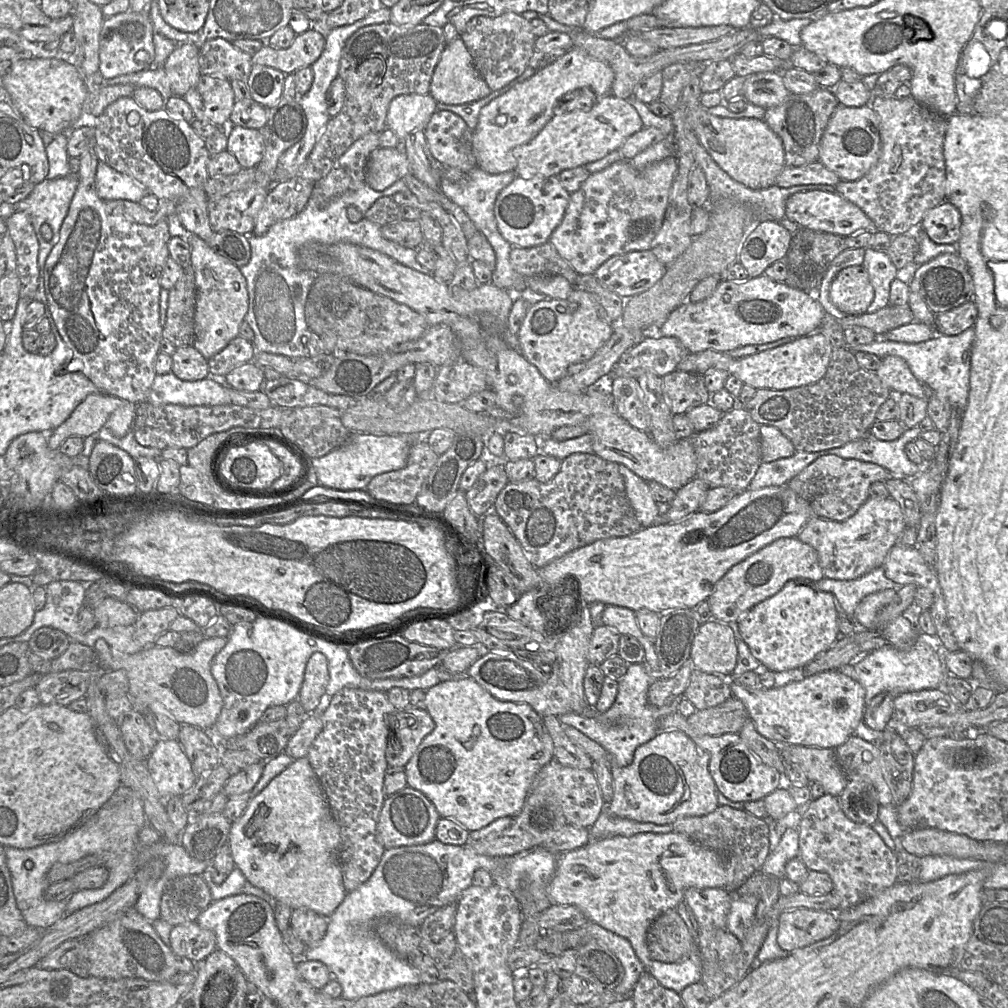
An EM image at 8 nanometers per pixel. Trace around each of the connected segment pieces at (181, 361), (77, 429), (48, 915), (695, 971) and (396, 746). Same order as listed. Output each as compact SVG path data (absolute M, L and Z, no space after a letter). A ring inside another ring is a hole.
M193 346L177 347L171 358L171 372L183 381L197 381L209 376L208 359Z
M104 393L88 395L65 422L47 433L48 447L57 450L69 437L86 438L96 435L106 425L110 415L122 406L124 401L126 400Z
M120 786L89 821L66 838L28 849L4 846L16 905L26 924L43 931L65 915L104 901L153 858L162 858L165 861L164 873L158 880L151 881L145 887L133 907L149 921L159 920L161 898L168 886L179 877L201 875L209 867L209 863L191 857L181 843L169 844L161 840L150 846L141 846L139 833L147 824L148 819L139 796L130 789ZM92 854L97 855L101 859L101 866L109 871L109 878L101 888L77 890L68 900L48 901L44 898L45 890L50 885L47 873L55 863L68 864Z
M700 952L675 963L651 960L650 964L645 967L645 971L654 976L663 987L680 994L686 986L700 981Z
M409 705L387 715L387 726L390 730L386 748L388 766L405 768L435 724L426 710Z

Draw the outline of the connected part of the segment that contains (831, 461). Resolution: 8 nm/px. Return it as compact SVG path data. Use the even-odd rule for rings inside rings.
M826 455L809 464L786 486L810 504L816 517L844 521L853 516L870 497L869 488L874 482L885 482L890 477L888 470L877 464Z

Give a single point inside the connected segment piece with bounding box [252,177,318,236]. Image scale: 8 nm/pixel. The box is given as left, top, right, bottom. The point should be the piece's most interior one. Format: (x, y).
(284, 200)

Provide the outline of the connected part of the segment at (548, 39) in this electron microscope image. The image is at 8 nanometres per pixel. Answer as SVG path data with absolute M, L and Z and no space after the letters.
M549 32L536 39L528 67L539 71L559 59L572 47L572 35L561 32Z

